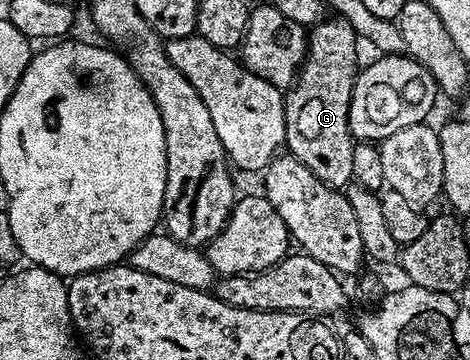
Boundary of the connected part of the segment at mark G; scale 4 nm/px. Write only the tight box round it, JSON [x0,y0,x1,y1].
[283,16,359,188]

